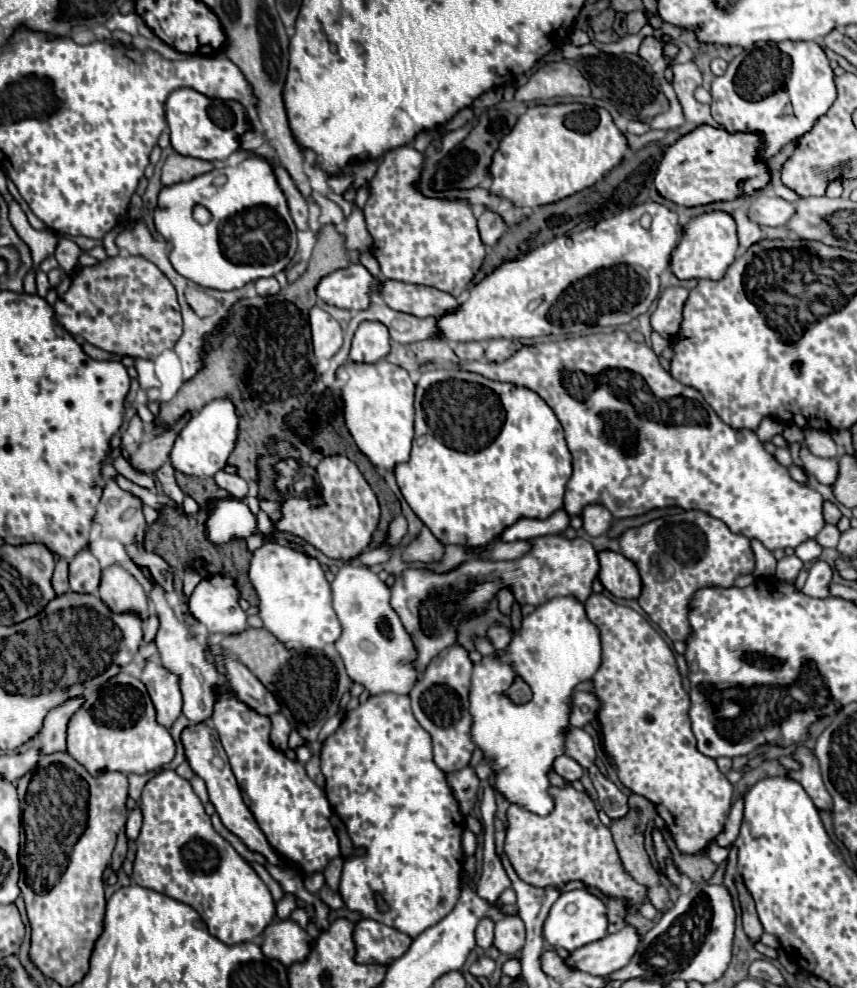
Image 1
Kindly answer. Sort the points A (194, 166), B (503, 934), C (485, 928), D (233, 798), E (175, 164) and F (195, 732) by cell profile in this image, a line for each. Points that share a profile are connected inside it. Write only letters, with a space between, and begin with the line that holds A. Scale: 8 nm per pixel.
A E
B
C
D F

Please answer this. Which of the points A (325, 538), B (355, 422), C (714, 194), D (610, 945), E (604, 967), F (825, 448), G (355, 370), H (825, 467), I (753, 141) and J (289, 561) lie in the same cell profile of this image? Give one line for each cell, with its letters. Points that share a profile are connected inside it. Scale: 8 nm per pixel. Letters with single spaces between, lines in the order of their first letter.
A
B G
C I
D E
F
H
J

